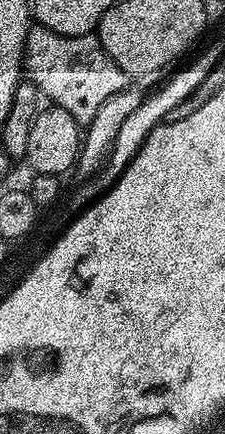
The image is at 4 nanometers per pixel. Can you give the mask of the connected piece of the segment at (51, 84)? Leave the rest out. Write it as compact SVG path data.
M40 25L30 26L23 67L33 86L52 106L67 109L82 125L88 125L105 101L127 87L123 69L111 61L96 34L60 35Z

